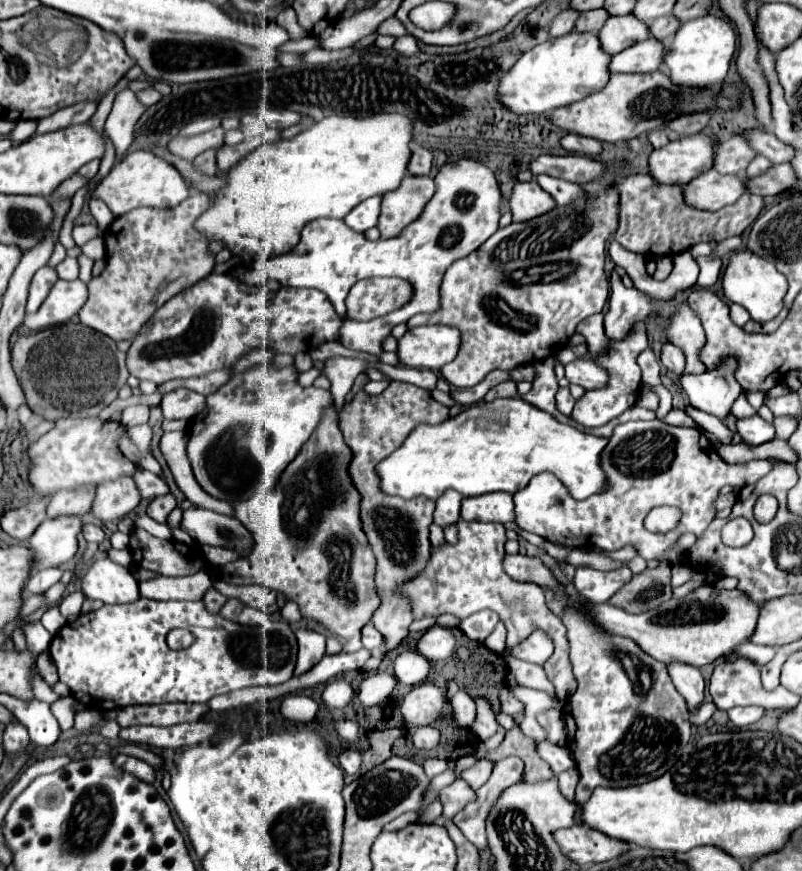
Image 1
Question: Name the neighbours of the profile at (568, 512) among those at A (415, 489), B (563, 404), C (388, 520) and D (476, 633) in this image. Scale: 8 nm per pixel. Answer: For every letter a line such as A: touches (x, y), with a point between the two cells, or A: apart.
A: touches (564, 484)
B: apart
C: apart
D: apart

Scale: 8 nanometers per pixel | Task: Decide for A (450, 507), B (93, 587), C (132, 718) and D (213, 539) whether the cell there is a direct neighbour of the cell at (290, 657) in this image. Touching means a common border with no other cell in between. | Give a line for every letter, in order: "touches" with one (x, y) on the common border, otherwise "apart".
A: apart
B: touches (121, 603)
C: touches (162, 702)
D: apart

